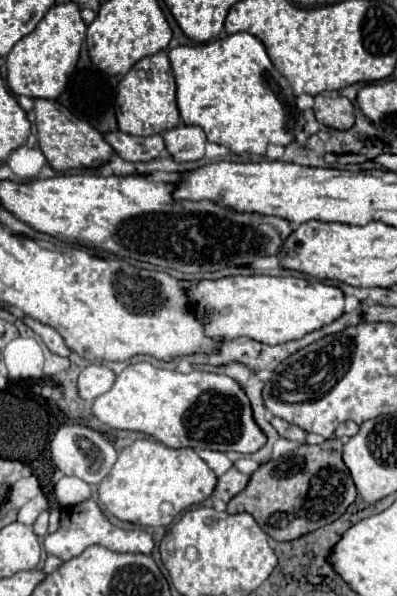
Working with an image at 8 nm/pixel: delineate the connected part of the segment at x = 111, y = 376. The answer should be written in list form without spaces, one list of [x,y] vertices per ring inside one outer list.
[[[89,364],[77,380],[77,390],[83,400],[95,400],[105,394],[115,382],[115,372],[101,364]]]

